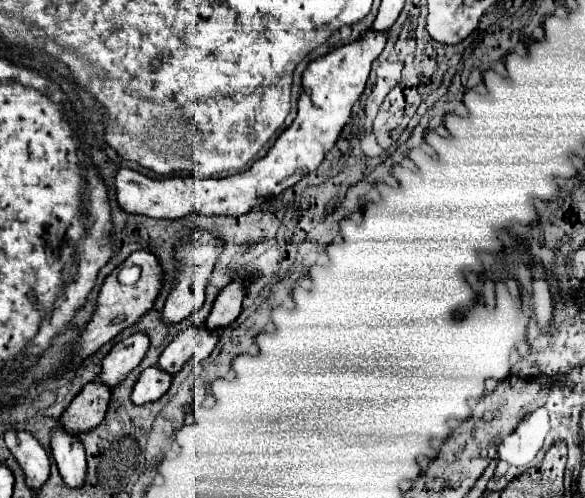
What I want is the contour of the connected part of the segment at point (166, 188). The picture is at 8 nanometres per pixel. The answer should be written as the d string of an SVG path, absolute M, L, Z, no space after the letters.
M366 30L356 42L312 60L302 74L302 94L298 98L296 120L280 134L268 154L252 164L250 170L222 180L202 180L196 176L154 180L130 168L118 168L114 174L118 206L128 214L144 214L166 220L178 220L190 212L210 216L242 216L266 198L294 186L304 174L314 172L320 166L324 154L338 140L342 126L352 114L352 106L366 88L370 66L380 56L386 42L388 30Z

